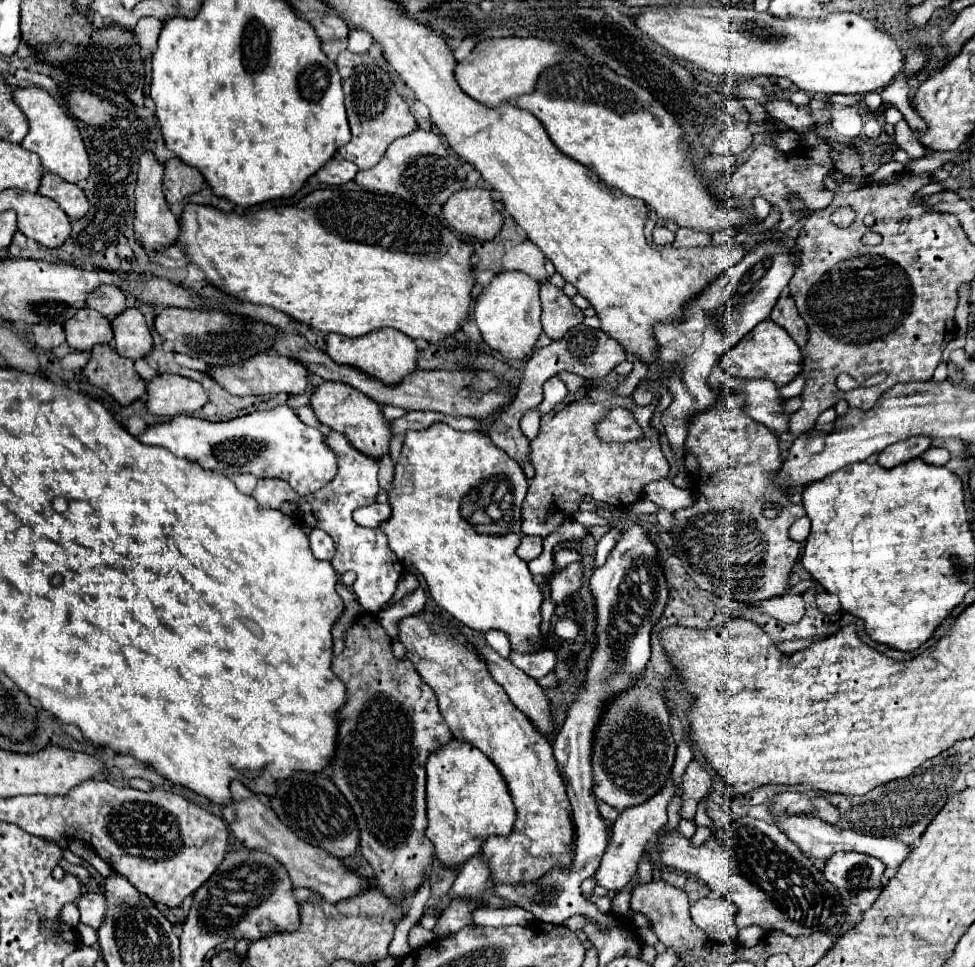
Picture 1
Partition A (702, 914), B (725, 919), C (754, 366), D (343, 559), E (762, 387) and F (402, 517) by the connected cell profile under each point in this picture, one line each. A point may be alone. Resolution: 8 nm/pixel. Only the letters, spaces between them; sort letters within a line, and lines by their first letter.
A B
C
D
E
F

